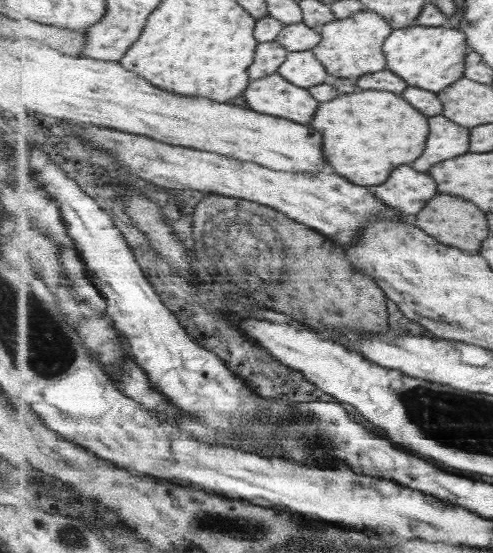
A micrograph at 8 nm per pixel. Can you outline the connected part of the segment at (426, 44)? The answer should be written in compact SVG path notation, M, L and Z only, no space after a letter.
M415 25L396 29L383 46L389 59L388 70L406 78L410 86L442 93L465 77L470 43L466 31L451 27Z

